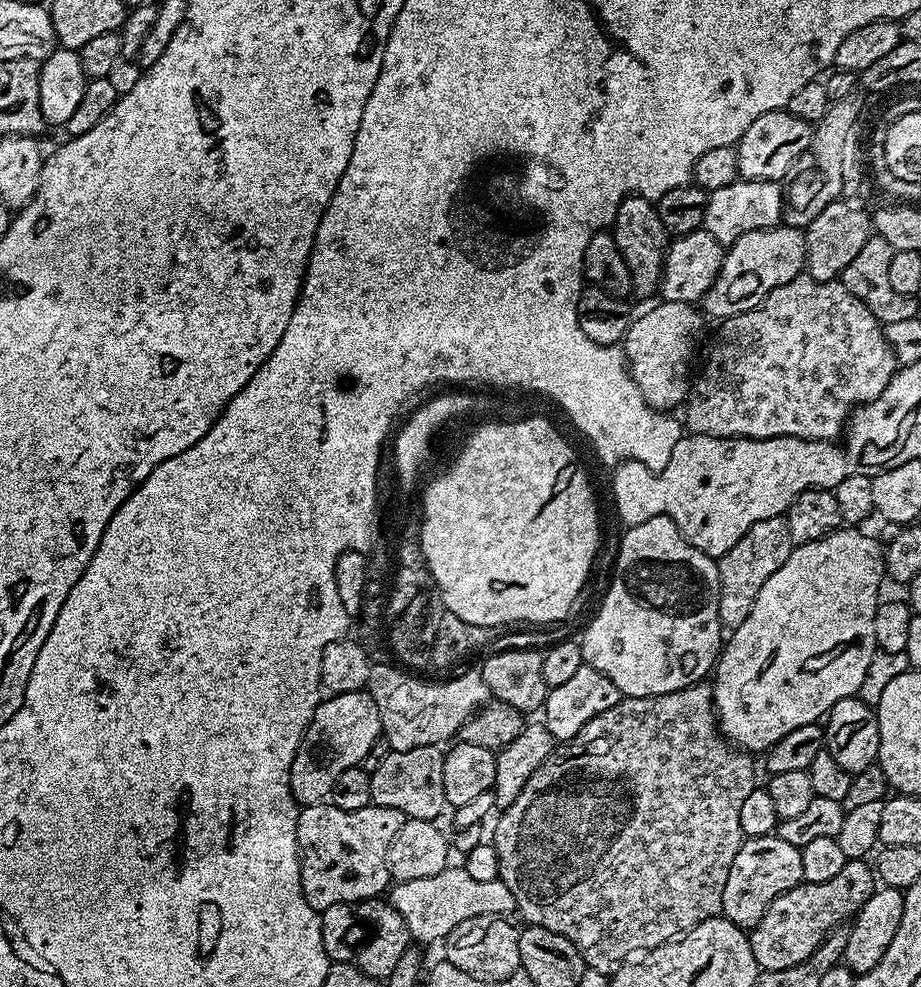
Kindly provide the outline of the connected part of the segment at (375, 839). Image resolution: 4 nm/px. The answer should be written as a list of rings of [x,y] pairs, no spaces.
[[[321,802],[319,804],[310,804],[299,809],[300,817],[296,823],[296,833],[298,834],[298,846],[300,847],[300,885],[304,891],[306,902],[317,910],[322,910],[326,906],[334,906],[335,904],[355,905],[362,900],[370,900],[381,895],[380,892],[389,887],[390,877],[388,875],[388,851],[390,850],[390,842],[394,842],[394,834],[398,834],[398,830],[402,830],[406,817],[398,810],[390,810],[383,808],[377,804],[372,804],[362,810],[338,810],[338,806],[334,806],[330,802]]]

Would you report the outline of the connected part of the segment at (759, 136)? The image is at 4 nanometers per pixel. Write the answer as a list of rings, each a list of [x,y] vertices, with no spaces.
[[[786,110],[754,118],[739,144],[735,145],[739,179],[783,181],[791,173],[796,159],[810,146],[813,131],[813,125],[802,118],[794,118],[794,114]]]

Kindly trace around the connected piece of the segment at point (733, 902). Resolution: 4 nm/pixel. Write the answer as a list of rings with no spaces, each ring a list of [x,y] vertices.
[[[775,834],[745,839],[738,854],[734,854],[734,863],[726,878],[726,890],[722,890],[722,915],[738,927],[750,930],[762,922],[762,914],[766,914],[770,902],[774,902],[778,894],[786,894],[802,883],[800,849],[790,846],[790,842],[782,842],[782,838]]]

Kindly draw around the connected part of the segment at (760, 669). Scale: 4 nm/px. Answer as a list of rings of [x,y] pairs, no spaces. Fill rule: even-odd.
[[[841,526],[828,536],[823,536],[821,540],[795,545],[790,558],[786,558],[786,562],[782,562],[782,566],[778,566],[778,570],[774,570],[770,578],[766,578],[762,590],[758,590],[758,598],[754,598],[754,607],[750,609],[746,622],[742,622],[742,626],[731,629],[729,636],[732,637],[729,640],[727,637],[723,645],[714,669],[716,680],[711,681],[711,686],[718,727],[724,739],[735,747],[749,754],[763,754],[770,746],[774,746],[774,742],[778,742],[778,738],[782,738],[782,734],[790,734],[790,730],[798,726],[817,723],[821,718],[827,717],[830,709],[839,700],[855,697],[859,693],[862,678],[866,678],[866,670],[870,670],[870,662],[878,651],[874,638],[874,614],[882,602],[880,583],[885,583],[886,580],[882,544],[879,544],[874,537],[860,531],[864,530],[856,526]]]

